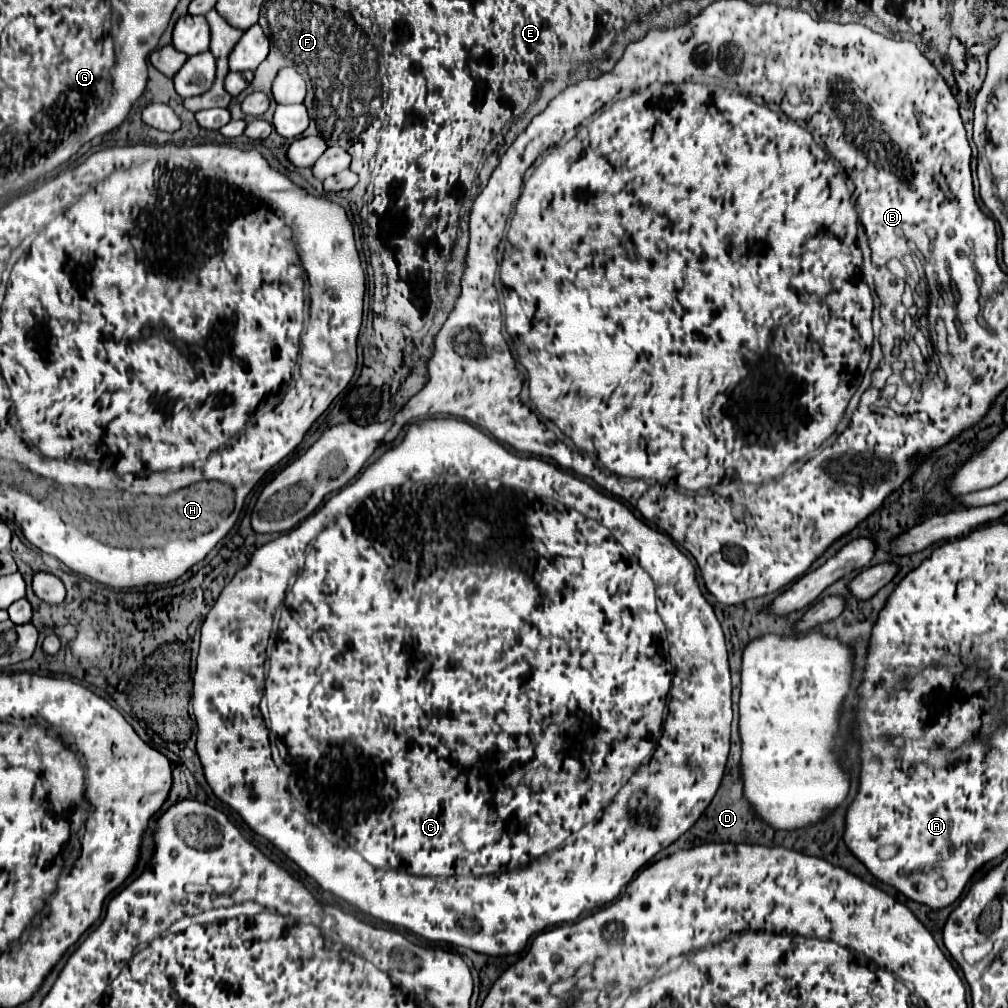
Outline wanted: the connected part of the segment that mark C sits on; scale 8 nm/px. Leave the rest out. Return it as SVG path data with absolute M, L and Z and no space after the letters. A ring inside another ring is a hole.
M428 418L428 420L412 422L408 426L402 442L390 446L374 464L370 464L364 470L364 474L358 480L354 480L350 486L344 486L338 494L330 496L322 504L322 508L318 508L314 514L310 514L300 526L296 526L294 530L290 530L286 534L280 534L278 538L270 540L264 546L260 546L252 554L250 562L242 570L238 570L236 576L226 584L226 588L218 596L216 604L208 612L208 616L206 616L206 620L202 624L200 650L198 650L196 670L194 670L194 680L192 682L194 682L194 688L192 688L192 708L194 708L194 718L196 718L196 752L200 756L206 782L212 788L212 792L222 802L226 802L228 806L232 806L256 834L264 836L278 850L282 850L290 860L294 860L310 878L314 878L320 884L322 890L332 892L334 896L346 900L348 904L360 908L362 912L366 912L366 914L370 914L374 918L380 918L380 920L384 920L388 924L404 926L404 928L412 930L414 934L424 936L426 940L446 942L453 947L472 948L472 950L488 954L488 956L516 954L516 952L524 950L526 944L528 944L528 940L534 934L542 932L544 928L556 926L556 924L574 922L580 914L596 910L596 908L612 902L614 898L618 898L618 894L632 880L632 876L650 858L654 858L662 848L670 846L688 828L692 828L694 822L700 818L700 814L706 810L706 806L710 804L710 800L714 798L714 794L718 790L718 786L710 788L710 784L720 784L731 743L733 703L730 700L732 686L730 686L726 640L724 640L720 622L718 622L712 606L706 602L706 598L702 596L702 592L698 588L692 562L676 548L676 544L672 542L672 538L666 536L660 530L650 528L648 524L644 524L642 520L638 520L624 504L620 504L618 500L614 500L614 498L610 498L610 496L606 496L606 494L602 494L598 490L594 490L592 486L588 486L583 479L576 475L562 472L554 464L548 464L548 462L544 462L540 458L520 458L520 456L508 452L500 442L496 442L488 434L480 432L478 428L474 428L472 424L468 424L466 420L458 420L458 418ZM278 606L282 608L280 622L278 622L278 638L276 638L274 650L272 650L269 656L270 669L265 678L264 660L266 660L266 646L268 646L268 638L272 634L274 614L276 614ZM262 690L265 691L267 700L270 730L278 734L278 738L282 742L278 746L282 750L280 756L282 756L282 760L286 764L290 764L292 772L280 772L276 768L274 760L272 760L268 730L266 730L264 718L262 718L260 708L258 708L260 698L262 698ZM496 726L500 728L500 774L494 774L496 768L492 766L492 770L490 770L490 764L488 764L490 762L488 760L488 752L494 748L494 736L492 736L492 732L494 732ZM690 730L700 730L700 732L696 732L696 736L698 736L696 742L690 742ZM643 796L652 797L658 802L659 814L656 816L656 819L655 815L645 816L642 814L640 822L637 823L636 806Z

